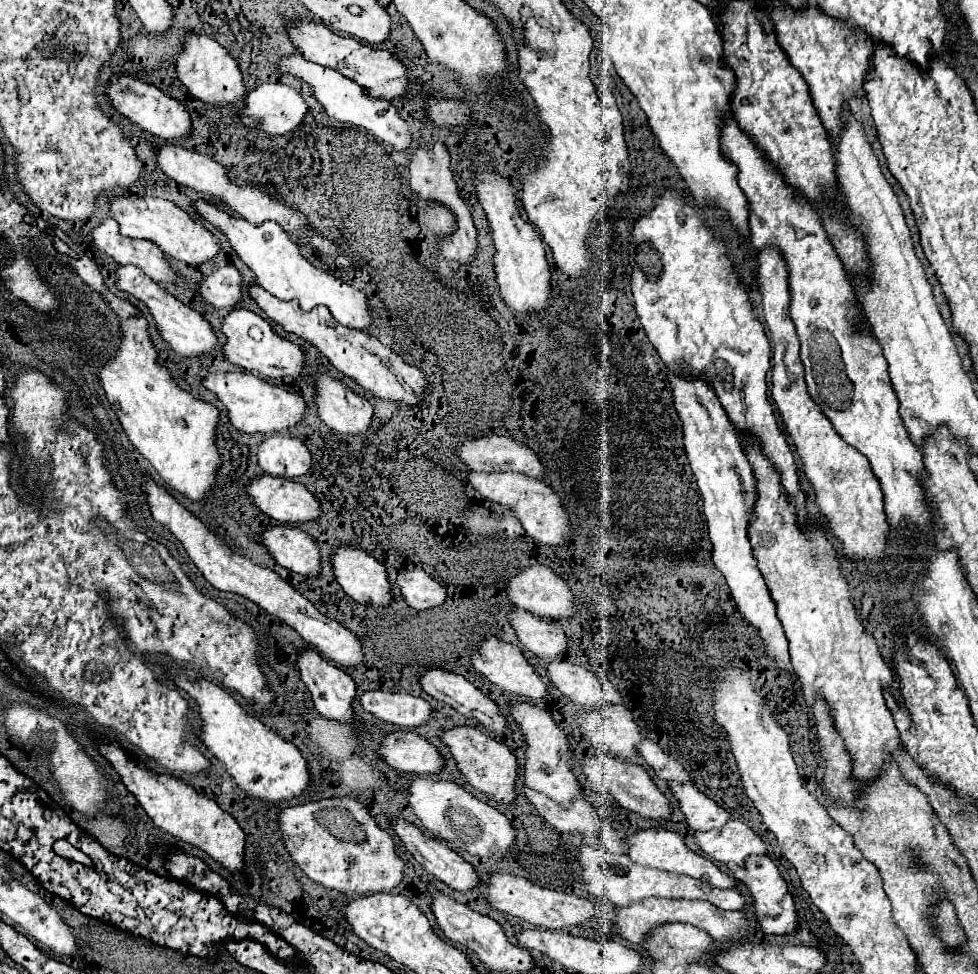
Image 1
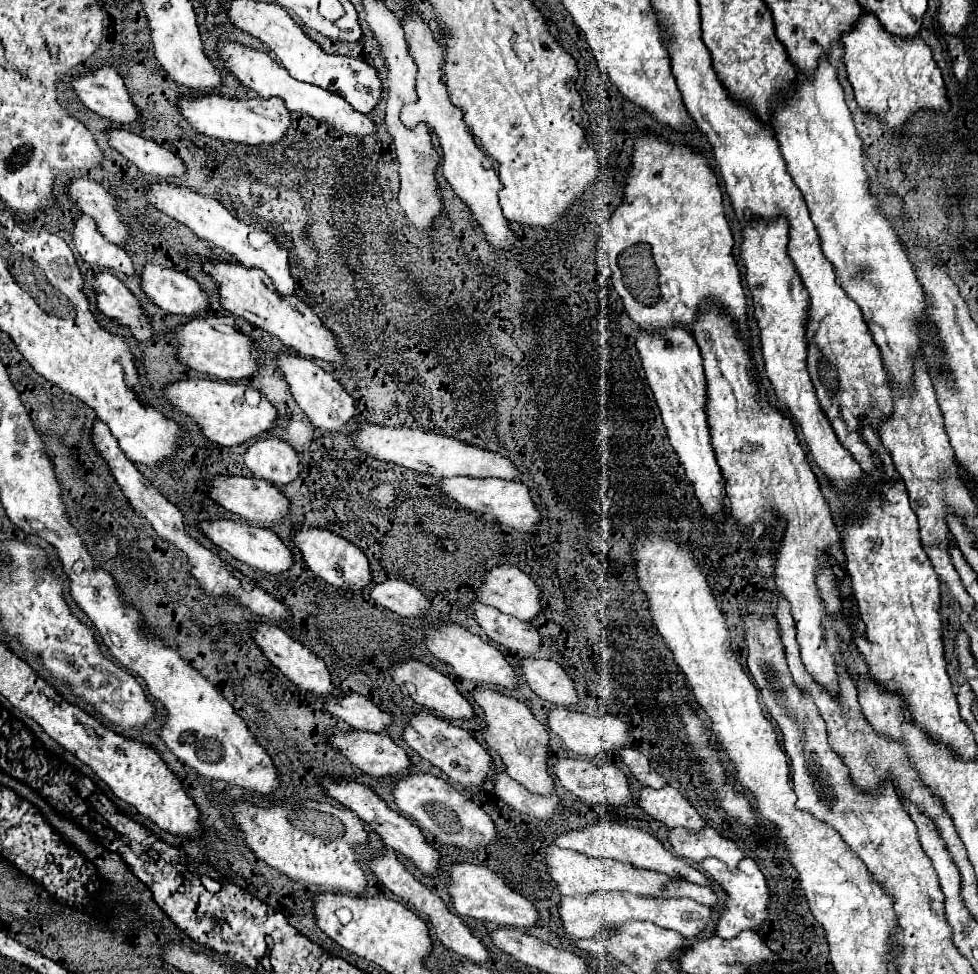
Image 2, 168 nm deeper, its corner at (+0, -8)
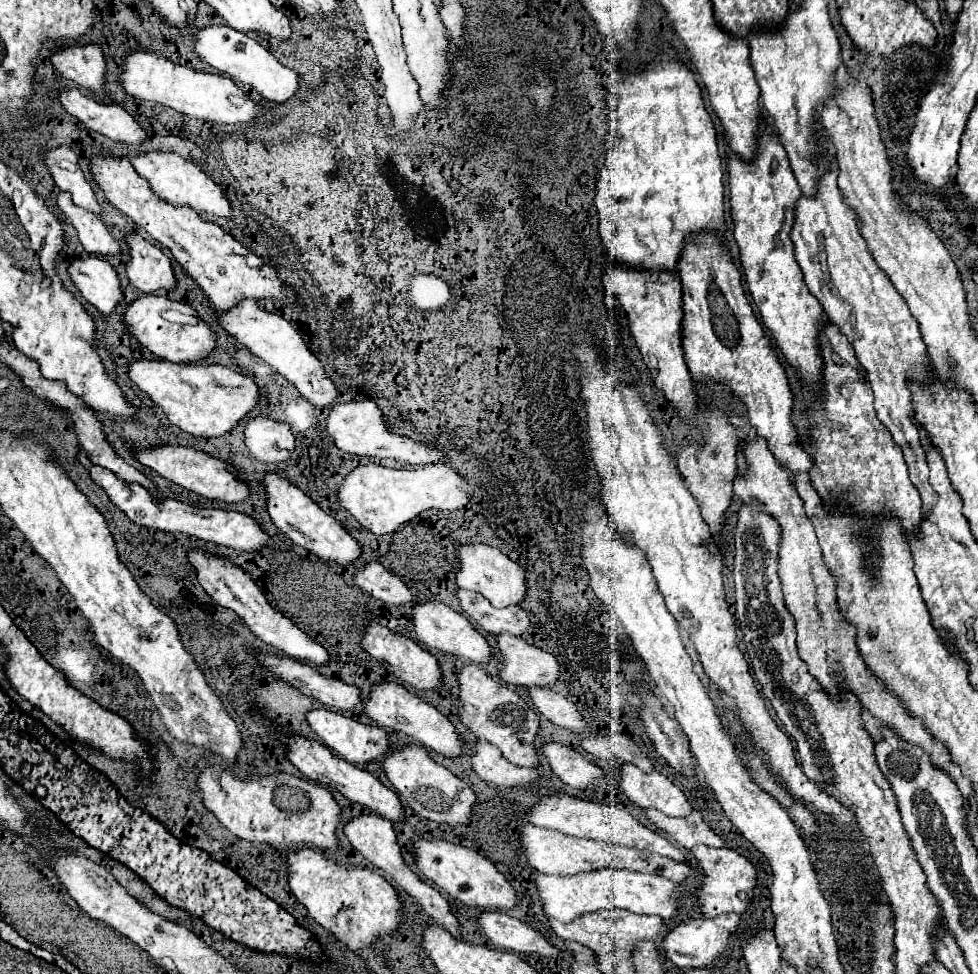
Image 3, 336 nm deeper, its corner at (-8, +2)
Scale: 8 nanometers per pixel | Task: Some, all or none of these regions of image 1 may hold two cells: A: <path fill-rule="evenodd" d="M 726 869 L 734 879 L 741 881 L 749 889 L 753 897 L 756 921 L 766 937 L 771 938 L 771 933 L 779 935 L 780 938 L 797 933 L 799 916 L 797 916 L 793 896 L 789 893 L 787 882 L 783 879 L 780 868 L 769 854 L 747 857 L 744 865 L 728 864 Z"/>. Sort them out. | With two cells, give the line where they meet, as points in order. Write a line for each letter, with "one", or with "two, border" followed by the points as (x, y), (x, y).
A: one

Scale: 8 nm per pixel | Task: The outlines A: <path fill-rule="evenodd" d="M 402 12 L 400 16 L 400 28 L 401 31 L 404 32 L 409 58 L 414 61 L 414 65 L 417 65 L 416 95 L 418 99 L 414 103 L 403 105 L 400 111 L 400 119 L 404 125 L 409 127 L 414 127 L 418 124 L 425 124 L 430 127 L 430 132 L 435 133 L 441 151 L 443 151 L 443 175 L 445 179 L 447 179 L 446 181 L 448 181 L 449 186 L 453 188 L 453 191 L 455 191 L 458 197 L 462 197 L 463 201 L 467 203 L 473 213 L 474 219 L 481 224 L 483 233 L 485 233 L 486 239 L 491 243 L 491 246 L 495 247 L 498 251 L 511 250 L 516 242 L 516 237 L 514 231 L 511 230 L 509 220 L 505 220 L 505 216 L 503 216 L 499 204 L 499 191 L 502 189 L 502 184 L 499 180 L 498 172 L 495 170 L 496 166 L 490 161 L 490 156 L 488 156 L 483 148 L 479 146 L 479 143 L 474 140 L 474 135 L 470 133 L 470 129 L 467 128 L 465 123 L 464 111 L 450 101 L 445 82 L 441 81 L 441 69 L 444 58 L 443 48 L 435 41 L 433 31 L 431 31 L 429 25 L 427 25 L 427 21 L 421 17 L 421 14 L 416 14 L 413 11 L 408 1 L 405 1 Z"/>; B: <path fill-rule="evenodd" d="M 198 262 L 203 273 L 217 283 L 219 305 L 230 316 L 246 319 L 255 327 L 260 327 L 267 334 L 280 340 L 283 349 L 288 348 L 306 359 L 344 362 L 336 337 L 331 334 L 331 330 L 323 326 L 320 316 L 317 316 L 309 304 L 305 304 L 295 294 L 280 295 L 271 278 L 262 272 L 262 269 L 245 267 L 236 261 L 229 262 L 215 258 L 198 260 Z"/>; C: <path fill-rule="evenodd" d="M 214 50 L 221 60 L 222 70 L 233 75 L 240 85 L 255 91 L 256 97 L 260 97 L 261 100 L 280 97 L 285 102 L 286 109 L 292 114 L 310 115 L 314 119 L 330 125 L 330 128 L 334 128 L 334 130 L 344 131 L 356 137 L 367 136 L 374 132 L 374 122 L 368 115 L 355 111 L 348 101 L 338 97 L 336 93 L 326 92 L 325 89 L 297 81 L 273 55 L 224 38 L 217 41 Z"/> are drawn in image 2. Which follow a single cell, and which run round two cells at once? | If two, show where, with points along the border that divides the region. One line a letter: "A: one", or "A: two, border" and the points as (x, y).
A: one
B: one
C: one

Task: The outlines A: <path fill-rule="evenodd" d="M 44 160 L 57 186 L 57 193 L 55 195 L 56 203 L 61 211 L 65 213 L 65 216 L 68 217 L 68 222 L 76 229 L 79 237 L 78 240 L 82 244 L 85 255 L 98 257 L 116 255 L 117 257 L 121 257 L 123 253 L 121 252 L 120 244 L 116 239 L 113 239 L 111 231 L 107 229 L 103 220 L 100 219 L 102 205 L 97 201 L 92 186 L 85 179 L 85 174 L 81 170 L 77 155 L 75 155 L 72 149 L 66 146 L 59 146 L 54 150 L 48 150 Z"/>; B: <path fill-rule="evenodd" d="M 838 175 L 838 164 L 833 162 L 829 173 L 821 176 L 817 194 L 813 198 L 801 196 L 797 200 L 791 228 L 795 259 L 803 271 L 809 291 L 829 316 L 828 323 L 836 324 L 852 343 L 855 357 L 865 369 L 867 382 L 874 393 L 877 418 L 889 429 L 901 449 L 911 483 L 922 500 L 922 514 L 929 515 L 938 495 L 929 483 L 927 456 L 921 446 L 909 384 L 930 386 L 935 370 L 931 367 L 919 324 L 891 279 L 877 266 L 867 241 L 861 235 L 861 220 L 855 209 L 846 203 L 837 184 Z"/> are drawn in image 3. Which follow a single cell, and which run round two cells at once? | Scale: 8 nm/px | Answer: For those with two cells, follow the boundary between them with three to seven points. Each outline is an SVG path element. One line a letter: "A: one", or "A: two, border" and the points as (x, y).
A: two, border (57, 191), (67, 191), (76, 204), (99, 216)
B: one

